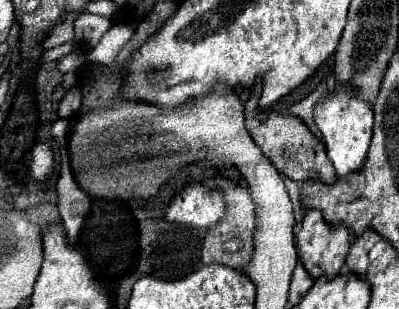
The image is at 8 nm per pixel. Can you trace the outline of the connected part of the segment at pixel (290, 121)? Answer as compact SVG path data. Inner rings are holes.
M257 80L251 96L245 104L245 116L247 116L247 130L251 138L257 142L257 146L263 150L263 154L271 160L271 164L285 174L291 180L323 180L325 184L333 184L337 180L337 174L333 170L333 164L329 162L325 154L323 142L293 114L279 114L279 112L261 112L257 102L261 96L261 82Z

